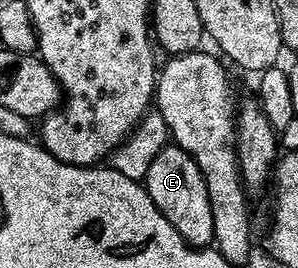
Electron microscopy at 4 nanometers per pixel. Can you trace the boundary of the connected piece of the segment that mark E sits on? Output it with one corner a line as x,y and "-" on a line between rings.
168,145
153,157
153,165
149,165
149,173
145,180
149,197
153,197
153,205
161,209
161,213
169,227
175,230
186,243
192,247
210,248
215,242
213,237
213,209
209,205
209,193
205,189
205,177
201,169
185,153
174,145

